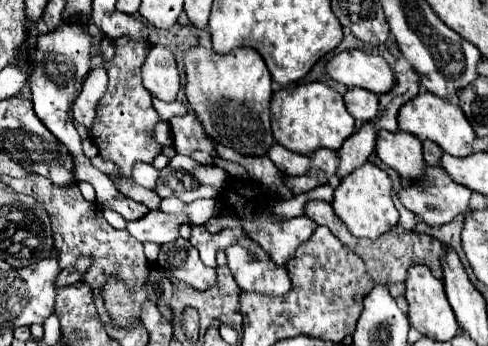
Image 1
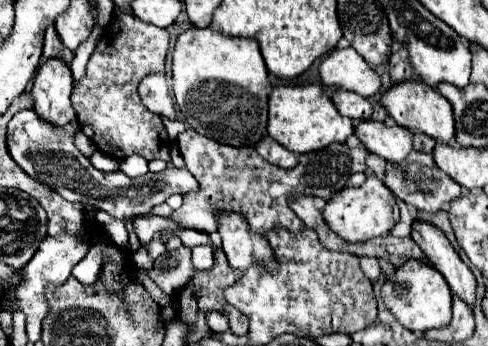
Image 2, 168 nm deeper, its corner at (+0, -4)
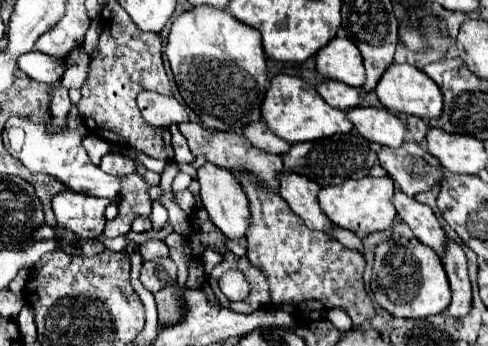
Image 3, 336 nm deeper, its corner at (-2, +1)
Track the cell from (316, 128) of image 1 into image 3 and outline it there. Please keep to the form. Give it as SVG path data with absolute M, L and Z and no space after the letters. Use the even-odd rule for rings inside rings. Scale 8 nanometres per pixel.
M275 75L271 79L271 85L265 93L263 105L261 105L261 115L269 129L285 139L287 143L303 143L303 141L315 141L321 137L331 137L335 133L345 133L351 131L351 121L347 119L345 111L335 109L327 105L321 95L315 91L313 85L305 83L299 77L289 77L289 75Z

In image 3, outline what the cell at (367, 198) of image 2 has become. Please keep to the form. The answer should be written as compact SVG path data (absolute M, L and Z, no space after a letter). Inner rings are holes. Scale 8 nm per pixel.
M363 177L359 181L347 179L341 185L329 185L319 191L321 211L339 227L349 229L359 235L369 235L373 231L385 231L391 227L395 217L395 207L391 203L393 181L389 177Z

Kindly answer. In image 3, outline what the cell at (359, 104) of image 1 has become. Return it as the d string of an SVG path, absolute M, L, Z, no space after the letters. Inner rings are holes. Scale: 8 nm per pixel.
M323 81L317 85L317 93L331 105L337 109L349 109L349 107L357 107L361 105L361 95L355 87L349 87L341 81Z

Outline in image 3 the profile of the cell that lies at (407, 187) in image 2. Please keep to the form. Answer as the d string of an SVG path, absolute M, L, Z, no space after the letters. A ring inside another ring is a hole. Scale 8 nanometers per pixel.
M405 141L397 149L381 147L377 155L379 165L401 187L401 191L411 197L433 189L443 177L439 161L415 141Z

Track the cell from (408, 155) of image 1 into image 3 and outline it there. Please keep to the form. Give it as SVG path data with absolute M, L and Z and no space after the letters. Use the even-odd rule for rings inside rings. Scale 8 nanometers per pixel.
M359 105L347 109L345 115L357 127L357 131L369 141L377 141L389 147L399 147L405 139L405 131L407 131L405 125L395 113L387 109Z

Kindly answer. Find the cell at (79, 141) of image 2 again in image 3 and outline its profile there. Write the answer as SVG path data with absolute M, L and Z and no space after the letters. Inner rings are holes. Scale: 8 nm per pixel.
M109 151L107 155L103 155L101 169L107 171L109 175L117 175L117 177L123 177L127 173L137 173L133 159L129 159L127 155L123 155L119 151Z

